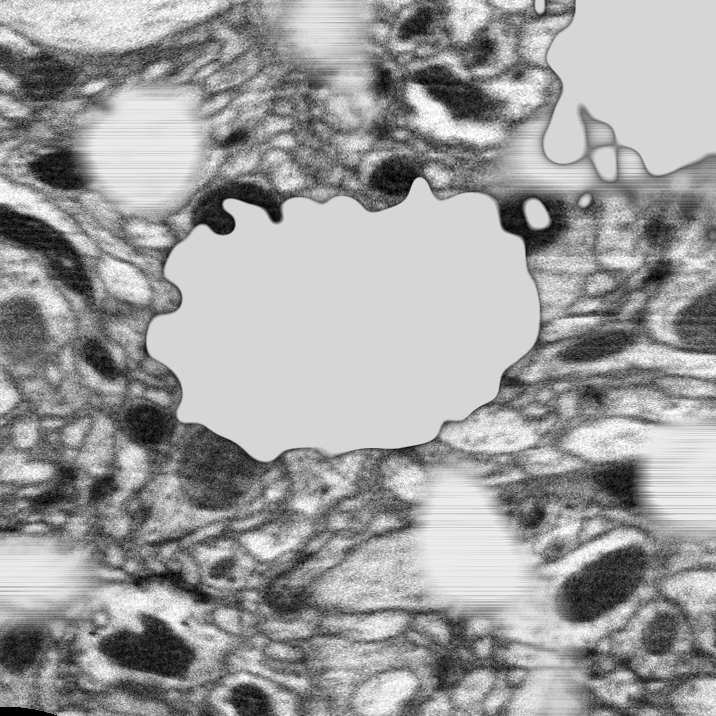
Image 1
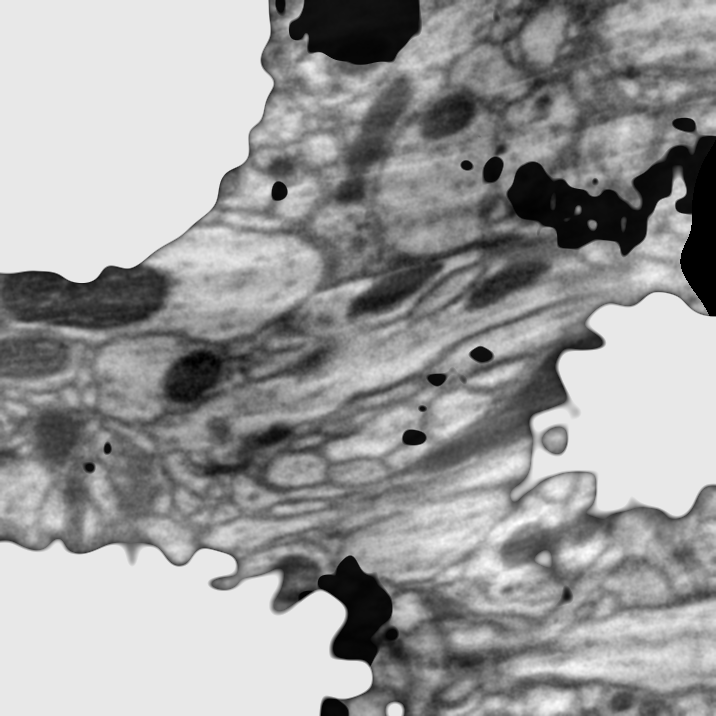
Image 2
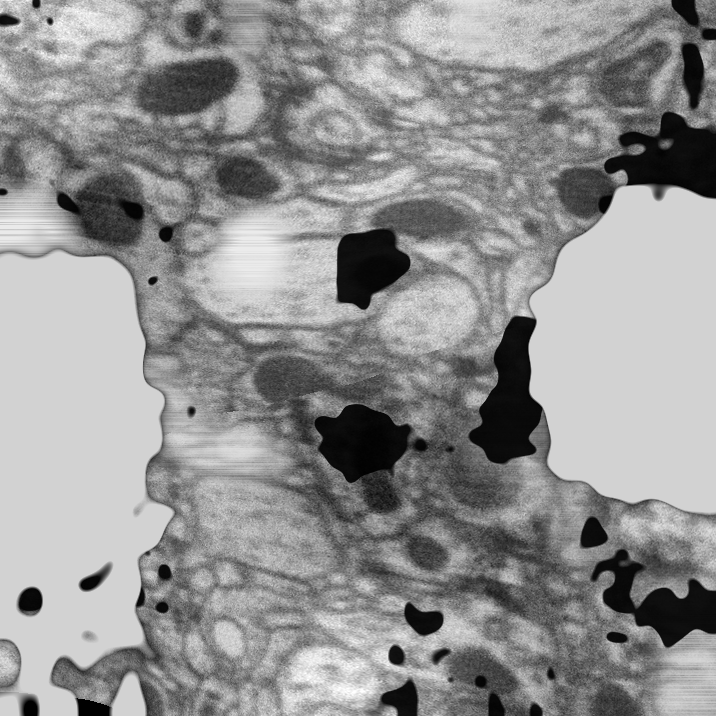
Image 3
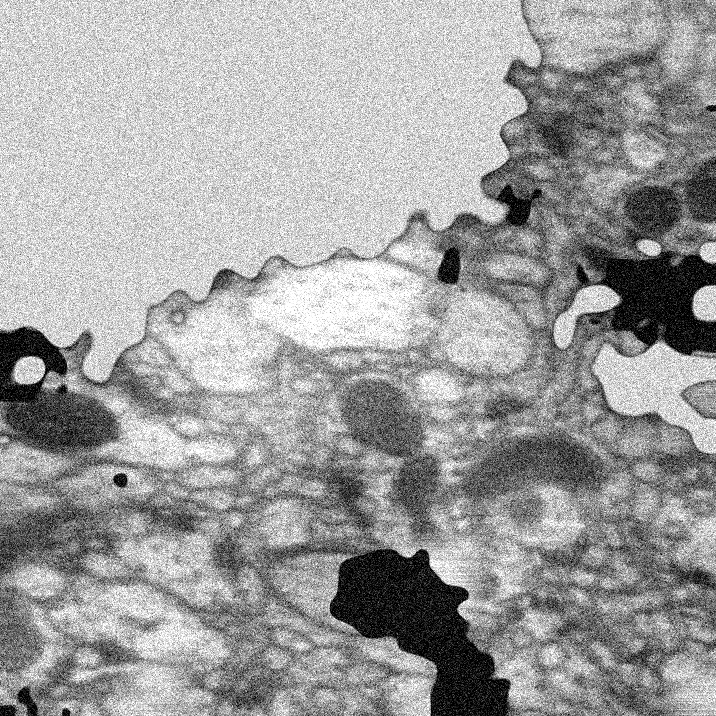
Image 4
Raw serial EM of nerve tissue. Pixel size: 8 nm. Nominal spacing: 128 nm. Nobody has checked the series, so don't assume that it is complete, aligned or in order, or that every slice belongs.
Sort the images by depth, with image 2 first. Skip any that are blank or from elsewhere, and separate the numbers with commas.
2, 1, 3, 4

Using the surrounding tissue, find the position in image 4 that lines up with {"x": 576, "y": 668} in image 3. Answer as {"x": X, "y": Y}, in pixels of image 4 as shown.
{"x": 642, "y": 678}

